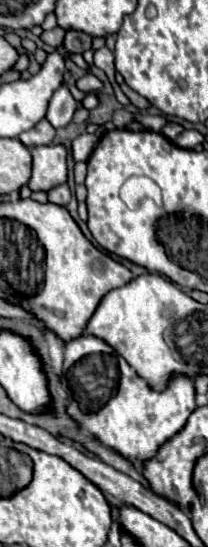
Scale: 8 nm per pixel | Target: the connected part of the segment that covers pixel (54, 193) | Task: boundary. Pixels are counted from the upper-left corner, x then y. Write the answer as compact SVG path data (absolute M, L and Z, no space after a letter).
M54 188L48 192L48 200L54 202L54 204L60 204L60 206L66 206L70 202L70 188Z

